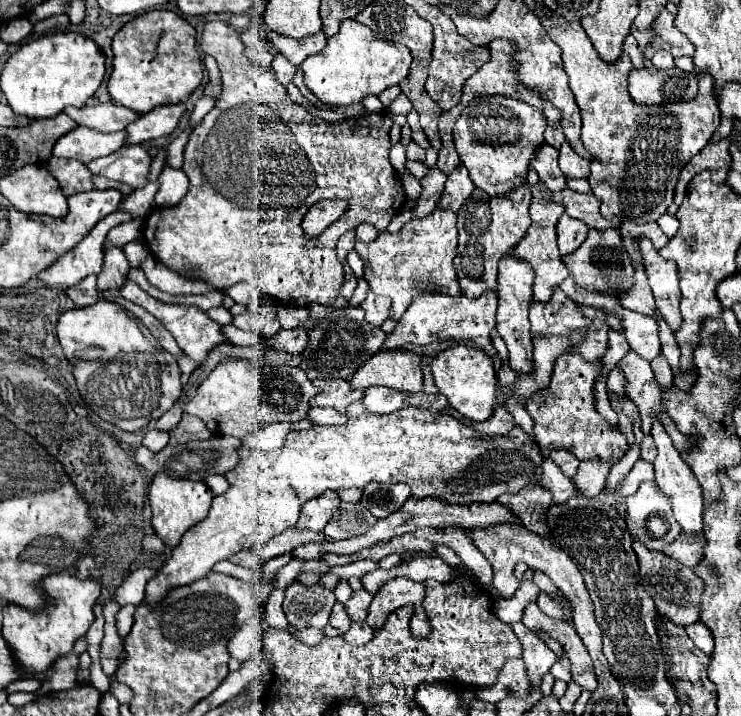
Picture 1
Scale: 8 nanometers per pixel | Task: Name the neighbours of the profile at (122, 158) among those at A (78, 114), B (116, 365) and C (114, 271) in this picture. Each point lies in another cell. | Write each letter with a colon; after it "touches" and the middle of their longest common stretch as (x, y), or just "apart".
A: apart
B: apart
C: apart

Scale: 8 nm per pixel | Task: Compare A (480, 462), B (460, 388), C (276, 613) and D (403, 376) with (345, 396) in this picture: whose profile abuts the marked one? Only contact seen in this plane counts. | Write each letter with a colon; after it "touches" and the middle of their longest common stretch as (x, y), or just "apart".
A: touches (352, 403)
B: apart
C: apart
D: touches (353, 387)

